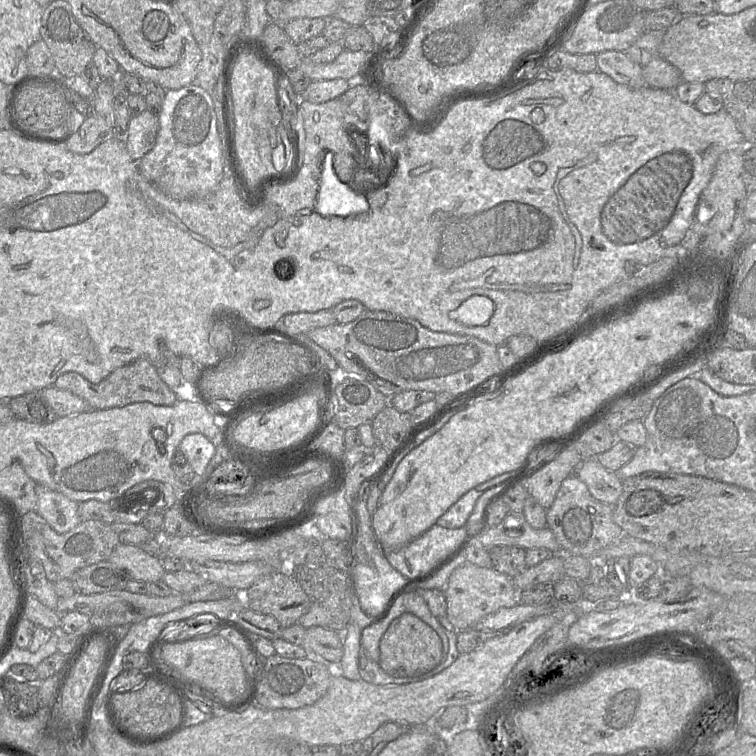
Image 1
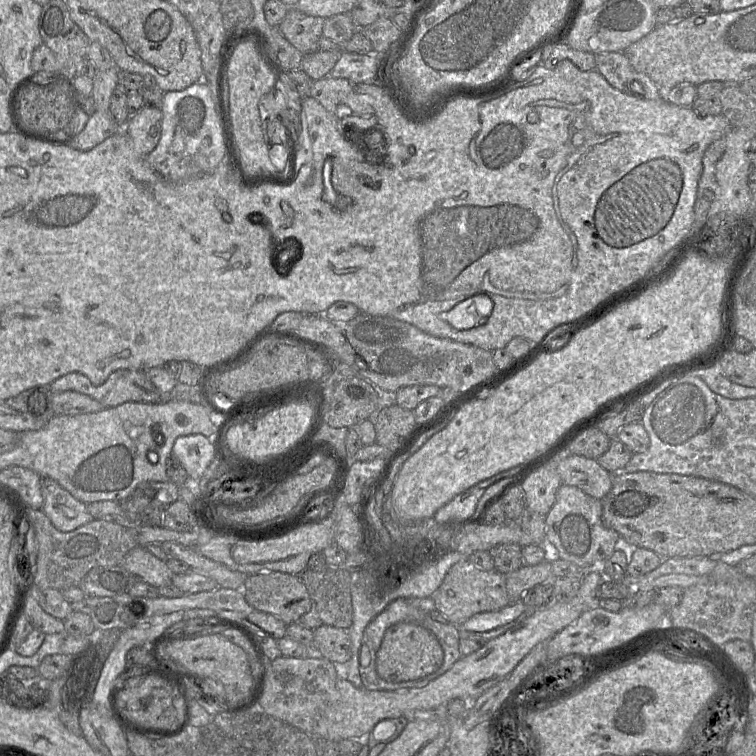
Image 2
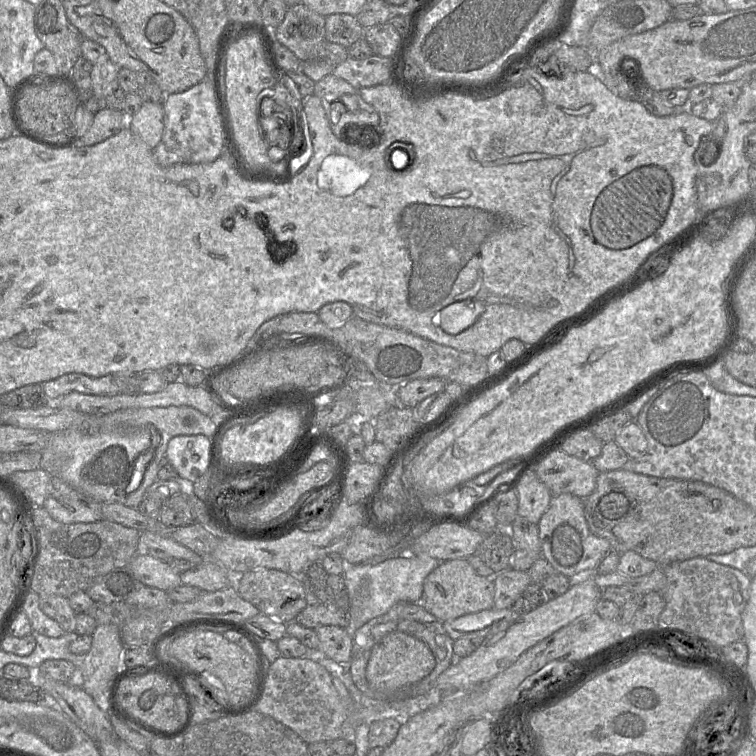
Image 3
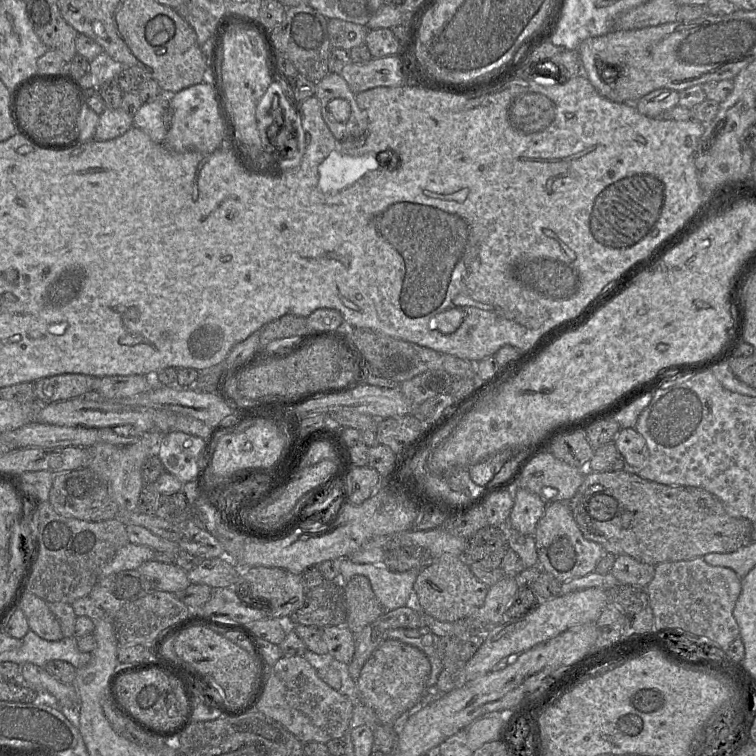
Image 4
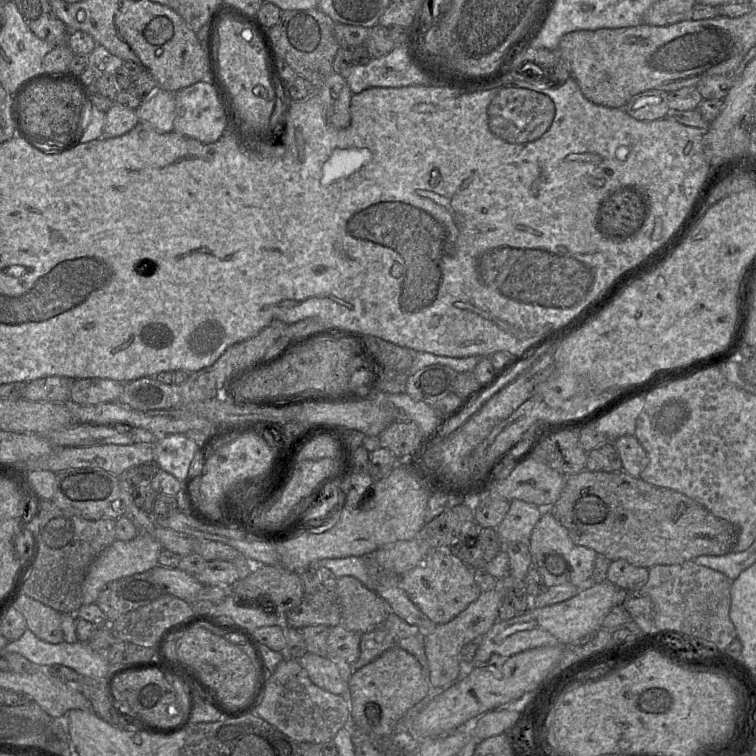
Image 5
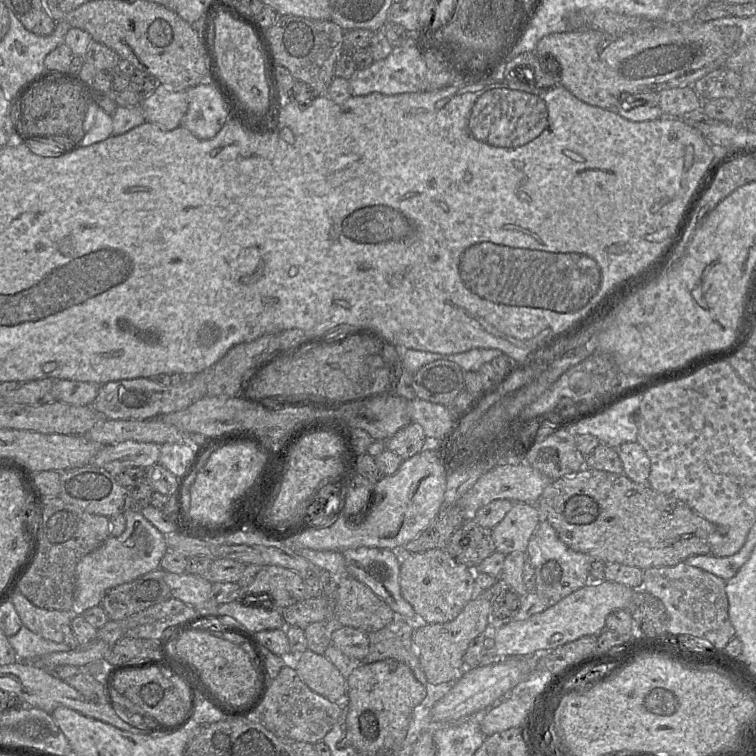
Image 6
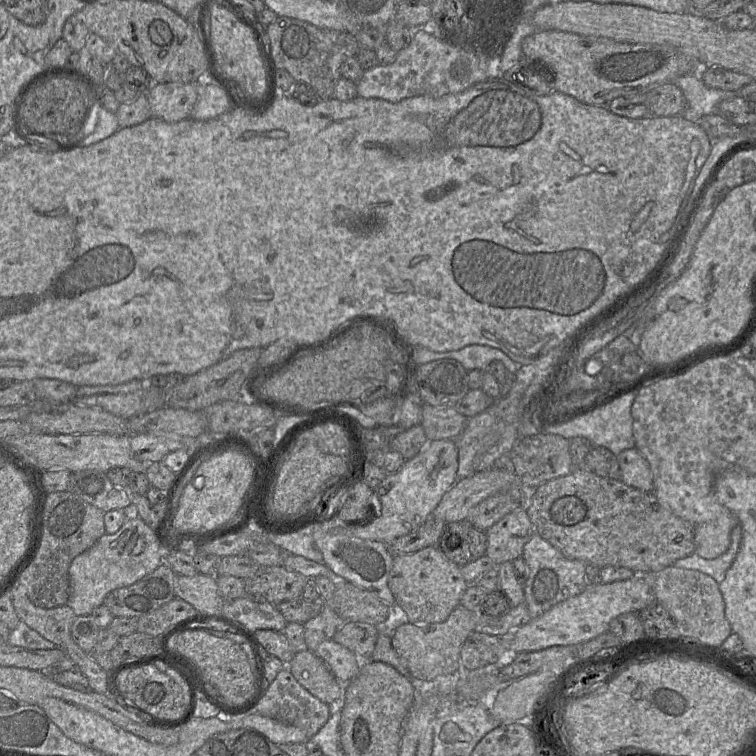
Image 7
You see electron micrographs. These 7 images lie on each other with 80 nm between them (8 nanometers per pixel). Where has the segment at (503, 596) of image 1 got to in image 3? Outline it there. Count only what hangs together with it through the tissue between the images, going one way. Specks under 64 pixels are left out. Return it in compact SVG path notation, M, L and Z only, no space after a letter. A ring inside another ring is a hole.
M467 559L440 563L424 580L421 603L440 622L493 608L494 584L492 578L477 574Z

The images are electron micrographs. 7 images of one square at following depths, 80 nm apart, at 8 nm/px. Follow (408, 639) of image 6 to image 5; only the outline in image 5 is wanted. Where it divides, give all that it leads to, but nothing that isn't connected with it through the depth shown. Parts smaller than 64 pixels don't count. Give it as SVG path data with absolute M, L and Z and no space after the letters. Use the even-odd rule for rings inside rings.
M392 611L386 620L372 631L361 634L360 654L352 664L354 670L372 662L386 650L396 646L398 640L417 635L422 631L418 626L410 625Z

